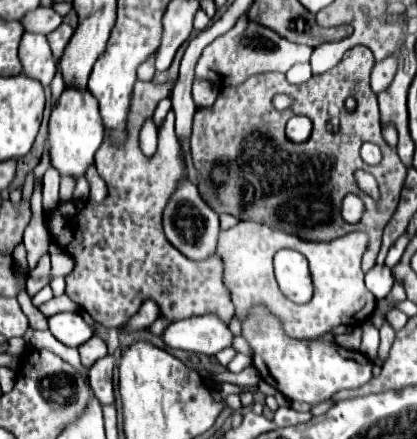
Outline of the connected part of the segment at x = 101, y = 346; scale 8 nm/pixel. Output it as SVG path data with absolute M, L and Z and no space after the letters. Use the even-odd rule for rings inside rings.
M92 336L88 342L78 346L78 352L80 352L80 358L82 358L82 366L90 368L96 360L100 360L108 354L108 348L106 348L106 342L102 338Z

